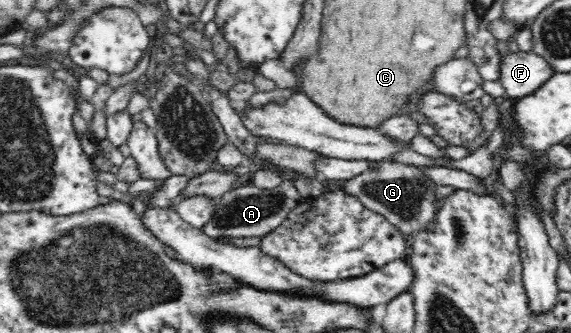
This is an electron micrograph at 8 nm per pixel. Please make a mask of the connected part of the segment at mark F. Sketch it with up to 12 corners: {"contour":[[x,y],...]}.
{"contour":[[542,57],[500,60],[502,103],[537,90],[554,70]]}

